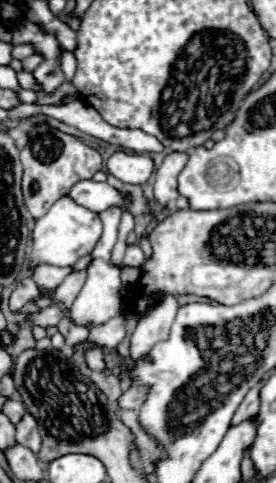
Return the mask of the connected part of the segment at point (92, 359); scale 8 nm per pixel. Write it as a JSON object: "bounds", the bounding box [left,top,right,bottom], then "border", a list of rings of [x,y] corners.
{"bounds":[85,344,105,372],"border":[[[97,344],[93,348],[85,350],[85,362],[95,372],[105,372],[105,360],[103,360],[103,356],[105,356],[105,350],[101,346],[97,346]]]}

